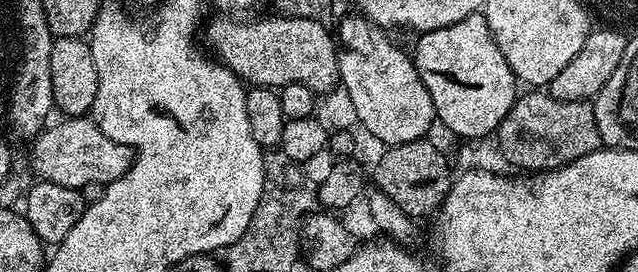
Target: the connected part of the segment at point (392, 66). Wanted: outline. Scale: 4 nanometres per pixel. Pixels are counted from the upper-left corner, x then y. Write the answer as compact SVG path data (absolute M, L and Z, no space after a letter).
M362 16L355 18L343 18L339 22L339 34L337 30L337 46L339 51L339 81L341 87L349 92L353 100L354 111L358 118L358 125L384 142L386 147L416 142L424 137L430 128L431 122L436 121L433 100L429 100L429 92L425 84L421 84L421 76L417 72L412 55L407 54L399 46L394 46L386 38L384 27L376 26L374 22Z

